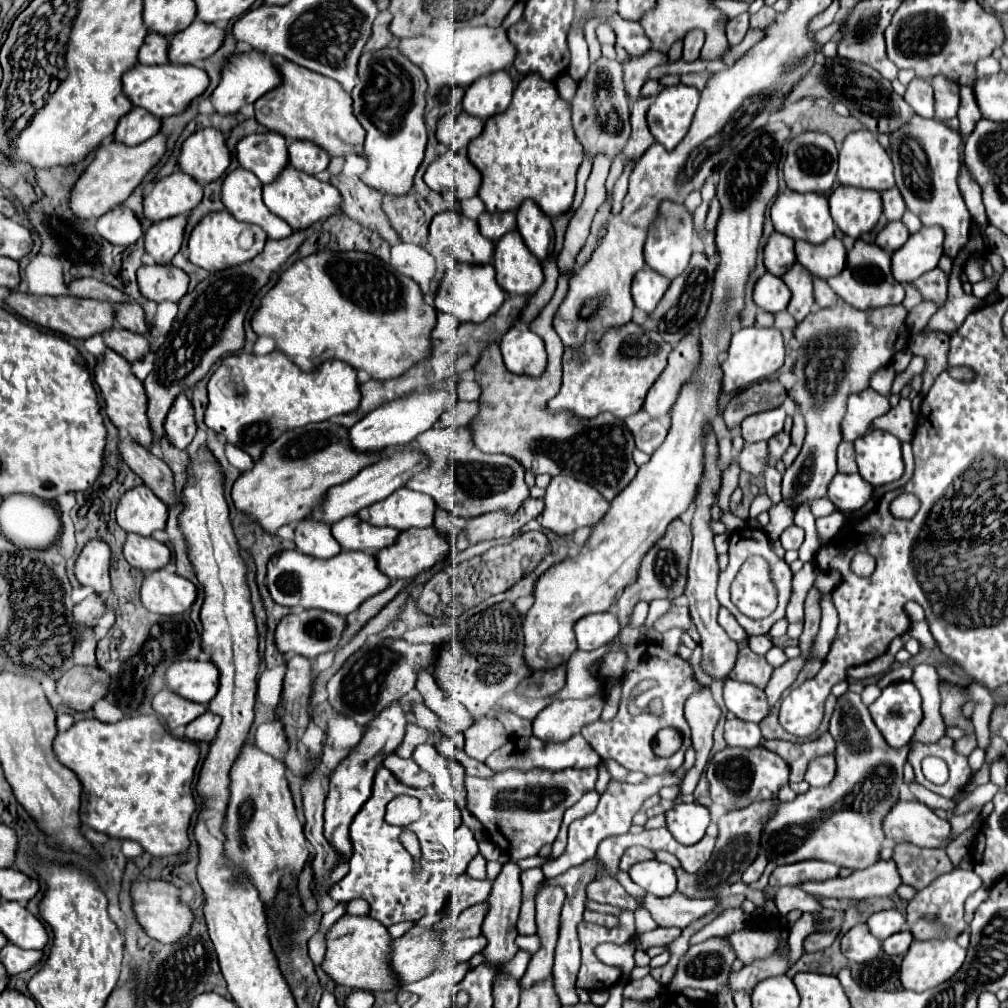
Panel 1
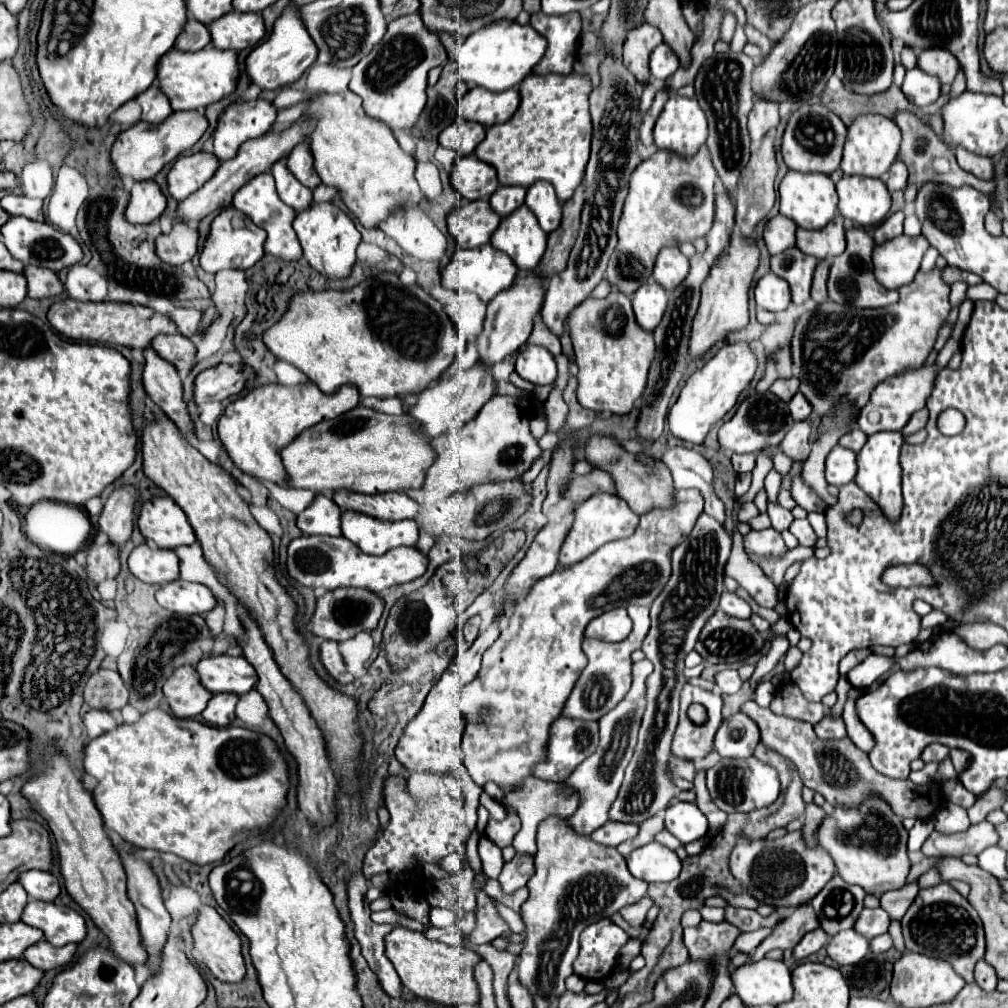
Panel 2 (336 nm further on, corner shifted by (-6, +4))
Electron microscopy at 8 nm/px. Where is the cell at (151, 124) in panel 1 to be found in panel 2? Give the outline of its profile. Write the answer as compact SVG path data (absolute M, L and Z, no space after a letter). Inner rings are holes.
M154 82L146 92L142 92L136 102L142 106L142 116L140 120L150 122L150 124L160 124L164 122L166 116L172 114L170 102L166 100L166 96L160 92L158 82Z

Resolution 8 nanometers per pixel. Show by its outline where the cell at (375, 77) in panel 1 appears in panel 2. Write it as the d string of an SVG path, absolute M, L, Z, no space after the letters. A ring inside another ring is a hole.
M408 14L392 20L388 24L388 30L382 38L382 42L352 68L352 80L350 90L358 94L364 100L364 112L370 118L376 118L390 126L392 130L400 128L412 128L414 122L420 120L420 114L426 106L426 88L428 88L428 70L434 66L446 64L446 50L438 40L438 34L430 32L424 24L420 14Z

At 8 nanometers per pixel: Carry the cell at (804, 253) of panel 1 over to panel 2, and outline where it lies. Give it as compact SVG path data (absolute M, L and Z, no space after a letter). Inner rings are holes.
M836 216L822 230L802 230L796 232L796 246L804 254L812 254L818 260L832 260L846 250L846 236L842 226L842 216Z

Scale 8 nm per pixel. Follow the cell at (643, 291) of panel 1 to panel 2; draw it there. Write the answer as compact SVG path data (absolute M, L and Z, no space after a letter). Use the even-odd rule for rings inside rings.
M654 280L644 282L632 296L632 308L638 324L644 330L654 330L664 316L666 302L668 302L668 292L662 286L658 286L658 282Z

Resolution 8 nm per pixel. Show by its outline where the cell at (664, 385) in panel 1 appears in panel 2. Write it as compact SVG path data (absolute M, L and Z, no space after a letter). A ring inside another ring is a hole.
M734 232L728 252L712 266L710 276L702 284L702 300L690 332L690 348L688 348L690 362L704 356L716 342L722 342L732 330L740 330L748 324L748 290L752 284L754 270L758 266L758 258L760 252L754 240L740 238L740 234Z

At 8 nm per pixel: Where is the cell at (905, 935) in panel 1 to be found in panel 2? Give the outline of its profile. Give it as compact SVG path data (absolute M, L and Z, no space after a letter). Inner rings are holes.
M882 934L882 936L876 936L876 938L870 940L870 950L872 950L874 954L886 952L886 950L890 950L890 948L892 948L892 938L890 938L890 934Z

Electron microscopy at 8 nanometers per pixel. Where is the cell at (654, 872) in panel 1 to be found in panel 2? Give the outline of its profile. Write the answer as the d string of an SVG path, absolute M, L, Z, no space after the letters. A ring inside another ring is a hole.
M650 842L626 856L630 872L646 882L670 882L680 874L680 858L670 848Z

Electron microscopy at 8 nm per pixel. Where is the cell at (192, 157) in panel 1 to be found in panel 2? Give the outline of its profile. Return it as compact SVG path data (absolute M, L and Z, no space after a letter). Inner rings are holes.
M260 98L230 106L220 116L218 128L214 132L214 156L222 162L234 158L246 140L264 136L272 128L274 120L274 104Z

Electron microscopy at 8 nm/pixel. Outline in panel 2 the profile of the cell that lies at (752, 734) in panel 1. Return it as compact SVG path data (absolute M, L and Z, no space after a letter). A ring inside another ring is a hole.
M738 712L722 722L714 738L714 750L722 758L748 758L754 754L756 744L760 742L758 724Z

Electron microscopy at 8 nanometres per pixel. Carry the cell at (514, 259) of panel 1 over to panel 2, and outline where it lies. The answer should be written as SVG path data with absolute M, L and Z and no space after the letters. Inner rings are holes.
M526 206L502 218L490 242L496 250L508 254L518 270L534 270L546 250L546 234Z

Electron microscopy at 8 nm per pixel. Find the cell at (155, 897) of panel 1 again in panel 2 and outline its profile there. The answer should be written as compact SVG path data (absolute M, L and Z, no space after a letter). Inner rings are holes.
M202 906L198 912L198 920L192 924L192 938L194 938L194 952L200 956L202 964L222 982L240 982L246 974L244 960L242 960L242 942L240 936L232 930L232 926L212 908Z

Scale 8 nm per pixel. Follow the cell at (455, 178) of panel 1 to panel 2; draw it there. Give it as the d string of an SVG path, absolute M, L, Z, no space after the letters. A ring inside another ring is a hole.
M474 154L466 158L458 158L454 164L454 170L450 174L450 184L468 200L480 200L490 198L494 190L498 188L496 170L478 160Z

